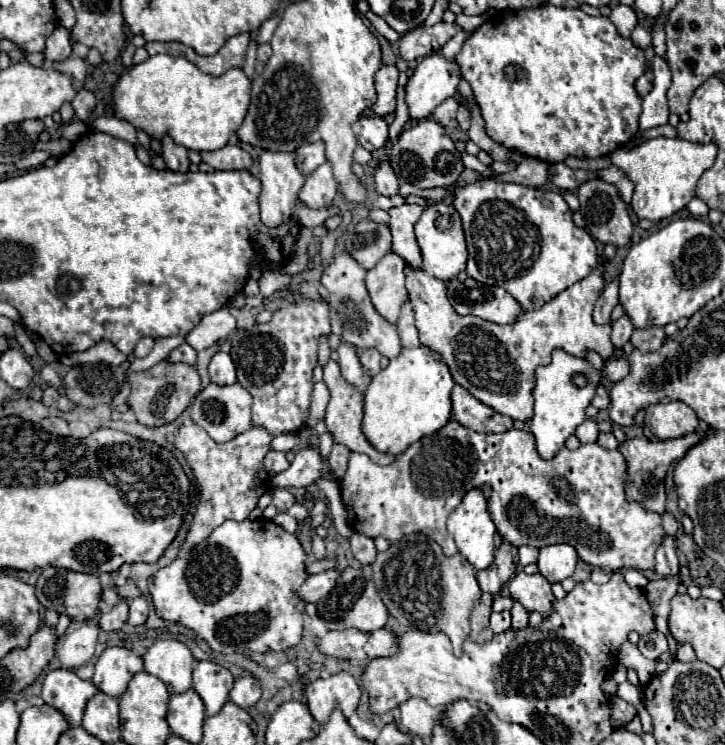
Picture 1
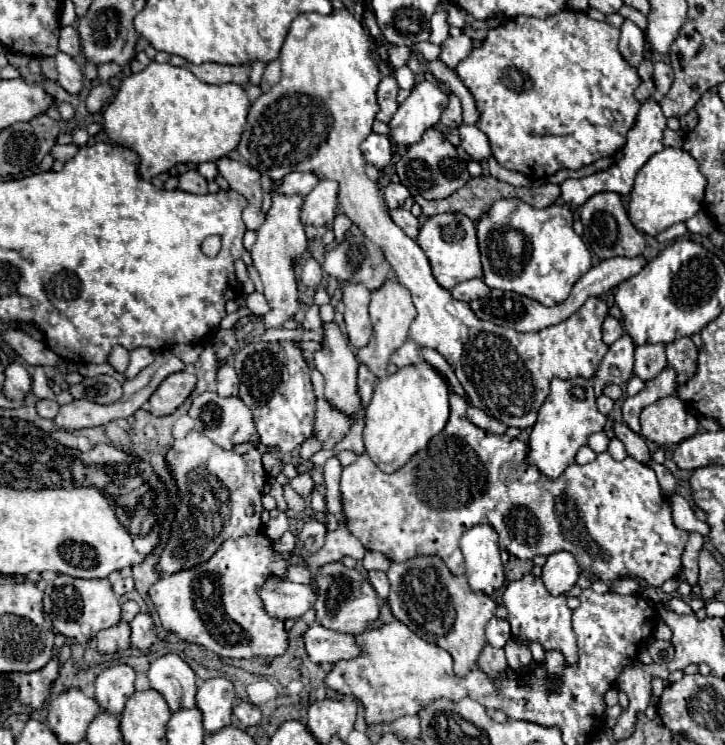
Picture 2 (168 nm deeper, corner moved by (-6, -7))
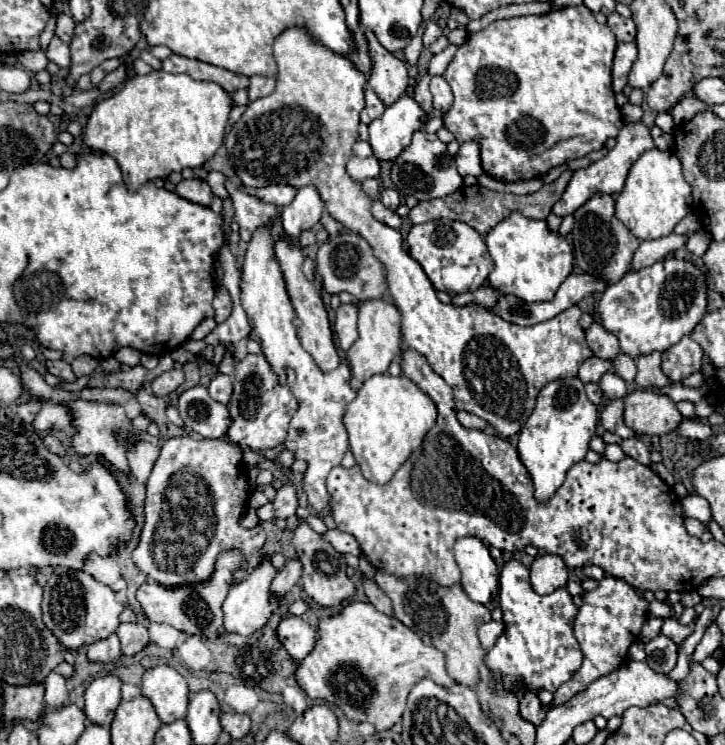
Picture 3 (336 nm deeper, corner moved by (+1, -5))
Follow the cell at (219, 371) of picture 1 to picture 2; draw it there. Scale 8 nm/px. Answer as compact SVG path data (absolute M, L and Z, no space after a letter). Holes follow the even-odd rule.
M223 363L217 371L217 393L221 397L233 397L239 391L239 379L233 365Z

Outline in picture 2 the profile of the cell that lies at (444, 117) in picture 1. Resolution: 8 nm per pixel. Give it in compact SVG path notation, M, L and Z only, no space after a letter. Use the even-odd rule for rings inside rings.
M451 93L449 95L449 105L443 111L443 115L441 115L441 125L449 127L449 129L457 129L461 123L463 123L463 117L461 117L461 101Z

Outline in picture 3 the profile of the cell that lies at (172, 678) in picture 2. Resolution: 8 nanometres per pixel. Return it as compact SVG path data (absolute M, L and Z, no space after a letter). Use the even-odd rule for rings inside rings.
M168 665L148 669L142 679L142 695L150 699L162 723L172 723L186 717L188 685L176 669Z

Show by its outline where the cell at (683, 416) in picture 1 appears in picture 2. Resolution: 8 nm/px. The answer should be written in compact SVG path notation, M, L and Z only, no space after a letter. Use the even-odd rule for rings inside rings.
M677 397L659 399L641 413L641 435L657 445L677 445L697 431L697 419Z

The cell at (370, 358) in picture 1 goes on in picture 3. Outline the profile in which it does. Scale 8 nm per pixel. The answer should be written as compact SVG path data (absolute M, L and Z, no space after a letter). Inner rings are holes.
M268 227L256 231L256 235L252 235L252 241L248 243L240 275L240 291L242 307L252 327L248 339L260 343L262 355L270 363L272 371L278 375L280 383L286 381L288 367L292 367L296 373L292 393L298 401L298 409L290 421L290 429L282 447L294 453L296 459L304 459L308 463L302 479L302 489L308 495L308 503L316 509L318 517L326 517L332 513L332 495L328 493L324 481L332 467L340 465L344 453L348 451L348 435L344 431L342 415L346 411L346 405L356 397L356 391L348 383L352 373L346 363L342 363L336 371L324 373L316 365L312 355L302 349L294 327L296 313L292 311L292 303L288 303L284 279L280 279L280 265L272 255L272 239L268 239Z

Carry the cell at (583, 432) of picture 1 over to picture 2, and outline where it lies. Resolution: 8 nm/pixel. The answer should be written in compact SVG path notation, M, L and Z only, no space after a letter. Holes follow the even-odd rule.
M599 431L599 433L593 433L591 437L589 437L589 443L587 443L595 453L603 453L605 449L607 449L607 445L609 445L609 437L603 433L603 431Z

